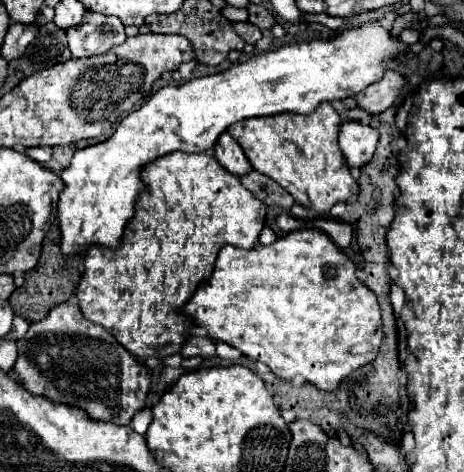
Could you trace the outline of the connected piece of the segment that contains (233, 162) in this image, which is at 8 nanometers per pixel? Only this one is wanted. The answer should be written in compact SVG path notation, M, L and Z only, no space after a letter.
M224 133L224 135L220 137L220 141L216 143L214 155L216 155L218 163L220 163L226 171L230 171L230 173L234 173L234 175L238 175L238 177L248 175L248 173L252 171L252 165L250 165L250 161L244 157L240 145L238 145L228 133Z

